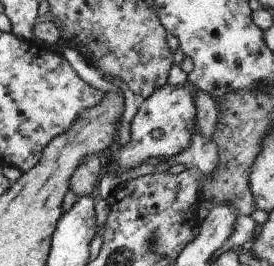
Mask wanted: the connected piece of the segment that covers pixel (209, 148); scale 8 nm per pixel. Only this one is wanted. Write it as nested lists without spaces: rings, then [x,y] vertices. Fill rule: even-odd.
[[[194,126],[190,132],[188,146],[181,153],[171,154],[168,158],[156,160],[165,162],[170,167],[177,164],[192,166],[202,173],[203,178],[206,178],[207,175],[215,171],[217,152],[213,141],[202,136]]]

